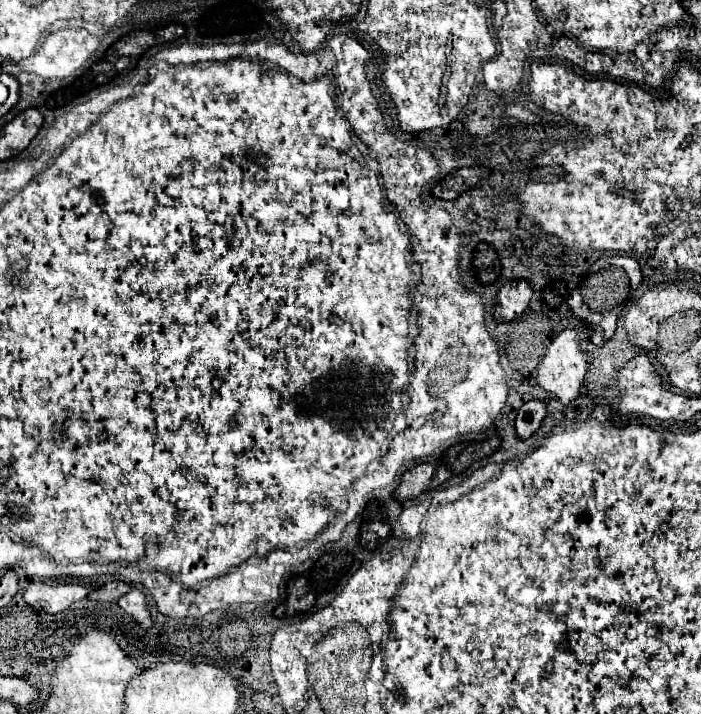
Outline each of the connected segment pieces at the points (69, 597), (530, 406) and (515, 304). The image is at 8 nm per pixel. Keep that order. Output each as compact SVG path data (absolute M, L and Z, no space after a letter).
M31 582L23 590L23 600L33 608L33 606L45 606L53 614L63 612L69 608L75 600L73 596L87 596L91 592L91 586L85 584L41 584L41 582Z
M541 400L525 402L519 408L517 420L515 420L515 434L517 434L517 438L521 438L521 440L529 438L541 426L545 414L547 414L545 402L541 402Z
M509 280L499 288L497 304L493 310L495 322L515 320L531 300L531 286L525 280Z

